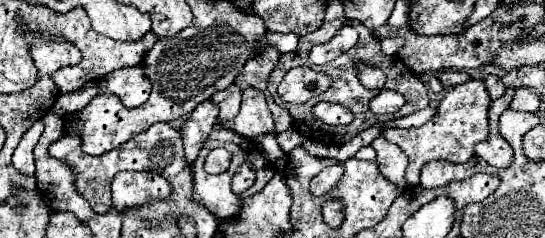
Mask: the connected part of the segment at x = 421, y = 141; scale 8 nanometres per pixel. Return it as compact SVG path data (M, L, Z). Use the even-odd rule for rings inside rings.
M470 79L468 83L462 83L446 93L438 107L438 115L430 119L426 125L418 129L386 129L384 137L392 143L396 143L406 155L408 155L408 169L406 169L406 181L410 187L418 185L420 169L424 163L442 159L450 163L466 163L474 155L474 145L484 141L488 137L488 103L492 99L488 97L484 81Z

